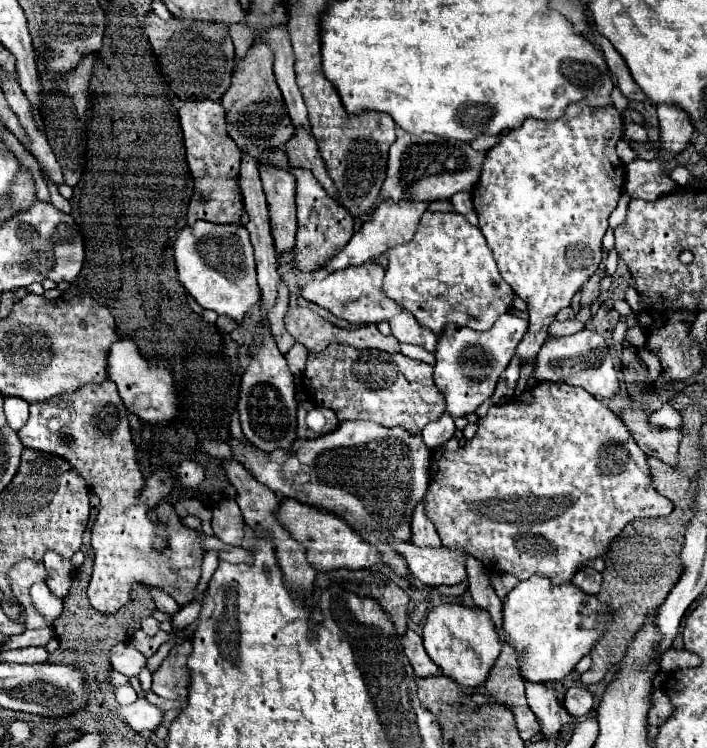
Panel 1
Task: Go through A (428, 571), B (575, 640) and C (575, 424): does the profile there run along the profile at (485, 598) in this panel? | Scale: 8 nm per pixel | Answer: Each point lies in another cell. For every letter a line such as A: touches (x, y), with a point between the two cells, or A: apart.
A: touches (466, 567)
B: touches (502, 616)
C: touches (480, 562)

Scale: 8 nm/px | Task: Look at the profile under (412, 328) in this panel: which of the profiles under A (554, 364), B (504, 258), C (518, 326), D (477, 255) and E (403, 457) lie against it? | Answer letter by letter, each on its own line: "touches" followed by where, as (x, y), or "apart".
A: apart
B: apart
C: touches (436, 343)
D: touches (419, 322)
E: apart

